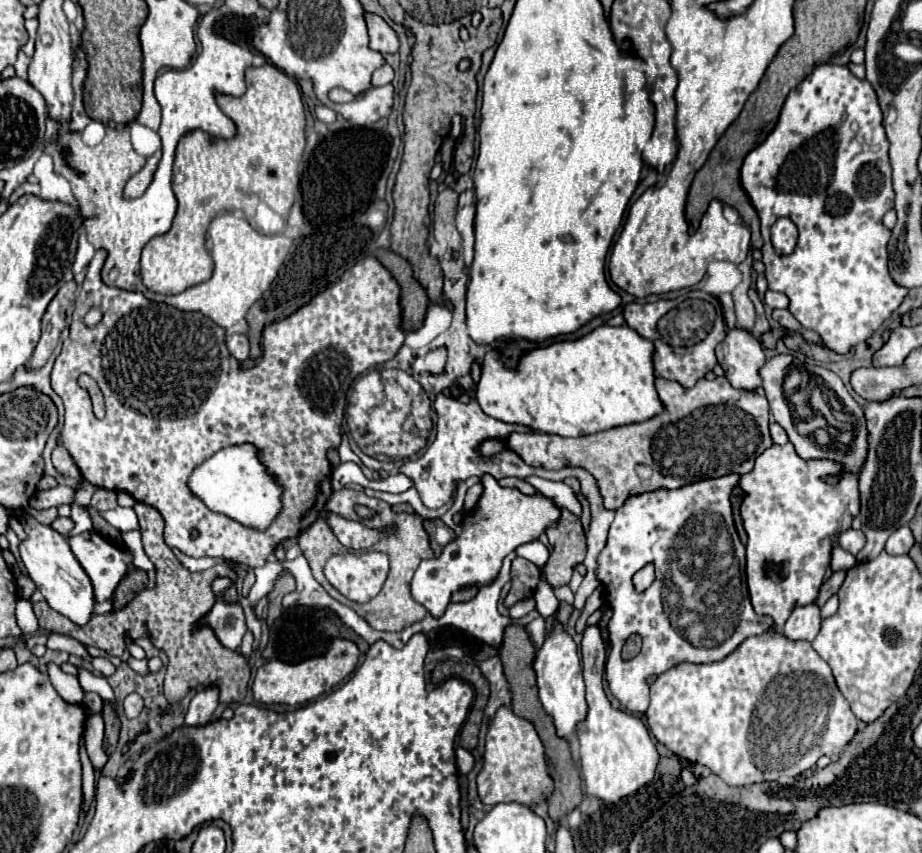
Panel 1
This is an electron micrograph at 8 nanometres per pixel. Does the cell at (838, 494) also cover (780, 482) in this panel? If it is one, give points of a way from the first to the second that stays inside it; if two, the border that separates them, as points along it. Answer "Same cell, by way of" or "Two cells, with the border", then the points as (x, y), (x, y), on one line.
Same cell, by way of (821, 522), (791, 494)

